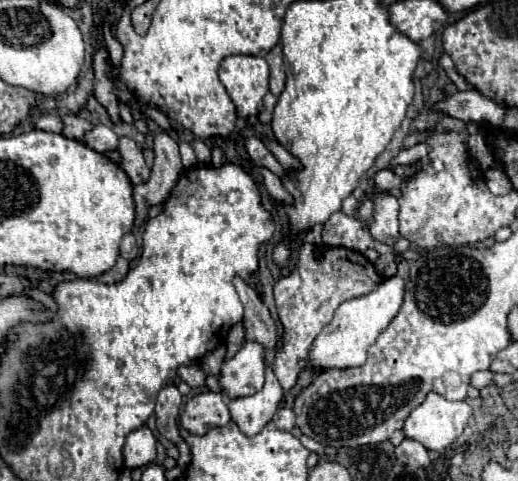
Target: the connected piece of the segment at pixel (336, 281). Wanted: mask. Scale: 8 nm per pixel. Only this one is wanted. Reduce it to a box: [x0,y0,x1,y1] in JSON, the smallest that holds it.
[273,244,383,390]

